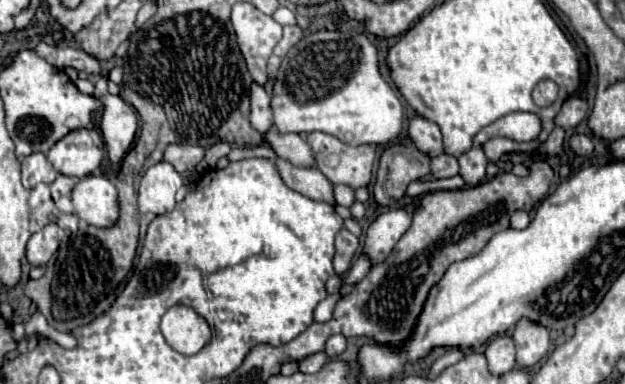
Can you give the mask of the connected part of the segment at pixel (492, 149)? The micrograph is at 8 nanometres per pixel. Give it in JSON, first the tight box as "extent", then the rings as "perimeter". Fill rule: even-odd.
{"extent":[484,138,538,162],"perimeter":[[[494,138],[488,140],[484,144],[484,154],[488,156],[490,162],[496,162],[502,154],[510,154],[510,152],[532,152],[538,146],[522,146],[520,142],[512,142],[510,138]]]}

